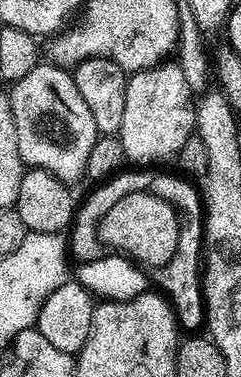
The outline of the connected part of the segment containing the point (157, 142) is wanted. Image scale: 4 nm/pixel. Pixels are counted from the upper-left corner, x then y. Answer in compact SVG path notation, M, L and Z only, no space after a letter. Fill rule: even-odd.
M160 63L130 74L125 87L125 116L121 119L121 127L117 134L119 142L123 145L124 158L128 162L135 161L131 163L151 163L147 161L163 161L166 157L174 158L196 132L195 107L193 92L186 83L185 72L178 63Z

